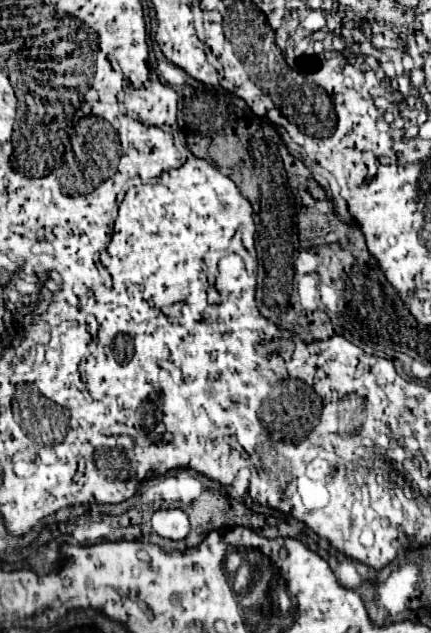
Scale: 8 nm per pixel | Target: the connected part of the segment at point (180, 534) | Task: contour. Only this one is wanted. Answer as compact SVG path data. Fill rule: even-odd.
M157 509L151 517L151 525L155 533L161 537L169 537L173 541L187 537L189 533L189 517L185 509Z

